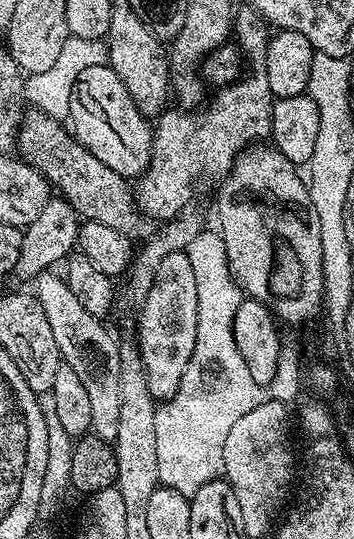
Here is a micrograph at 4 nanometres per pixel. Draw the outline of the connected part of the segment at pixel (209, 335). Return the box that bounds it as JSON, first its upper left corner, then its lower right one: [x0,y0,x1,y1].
[155,231,267,498]

